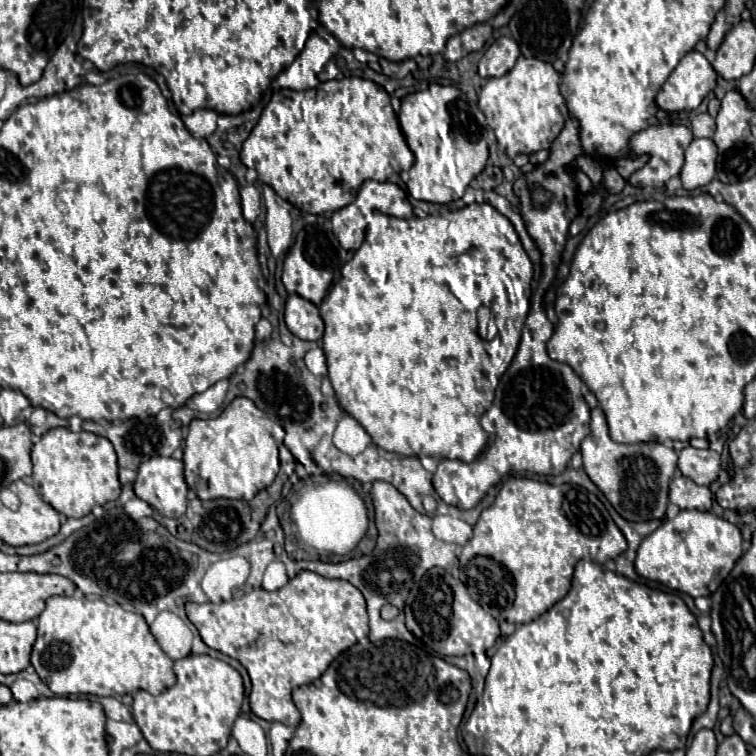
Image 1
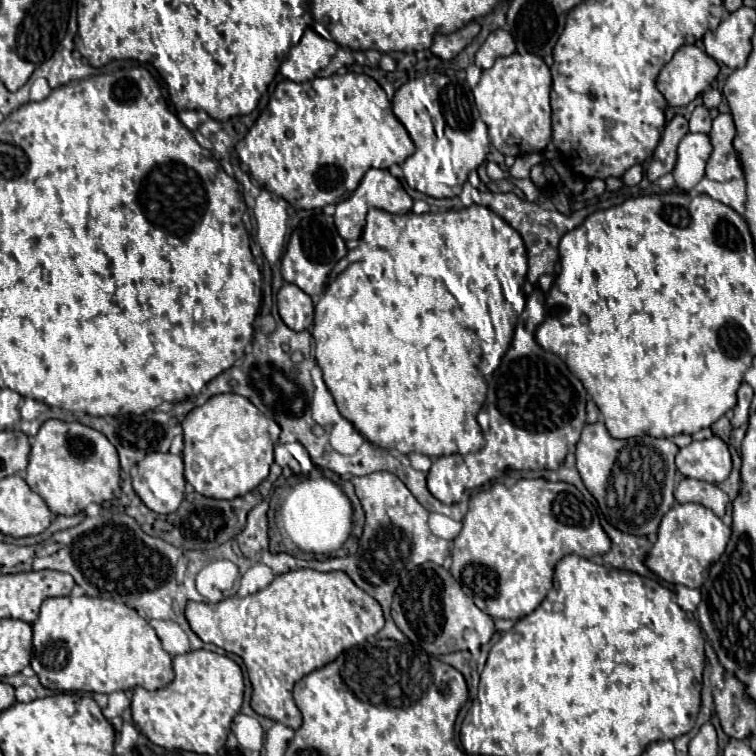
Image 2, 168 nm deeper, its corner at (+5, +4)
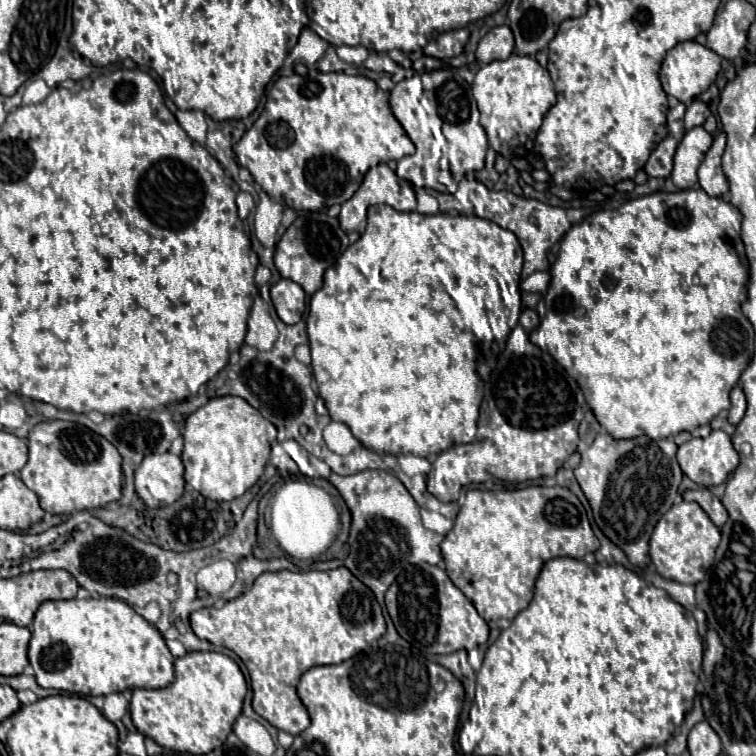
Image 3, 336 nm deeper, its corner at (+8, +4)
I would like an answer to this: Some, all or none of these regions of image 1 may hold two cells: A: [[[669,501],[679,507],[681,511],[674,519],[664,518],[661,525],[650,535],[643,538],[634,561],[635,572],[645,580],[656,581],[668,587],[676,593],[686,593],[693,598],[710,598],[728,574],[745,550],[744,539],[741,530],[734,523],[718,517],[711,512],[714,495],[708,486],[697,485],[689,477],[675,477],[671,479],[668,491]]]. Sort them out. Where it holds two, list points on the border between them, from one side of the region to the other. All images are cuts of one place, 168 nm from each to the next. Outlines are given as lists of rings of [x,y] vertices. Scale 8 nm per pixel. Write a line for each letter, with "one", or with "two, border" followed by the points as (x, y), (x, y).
A: two, border (681, 510), (696, 508), (698, 510), (710, 511)

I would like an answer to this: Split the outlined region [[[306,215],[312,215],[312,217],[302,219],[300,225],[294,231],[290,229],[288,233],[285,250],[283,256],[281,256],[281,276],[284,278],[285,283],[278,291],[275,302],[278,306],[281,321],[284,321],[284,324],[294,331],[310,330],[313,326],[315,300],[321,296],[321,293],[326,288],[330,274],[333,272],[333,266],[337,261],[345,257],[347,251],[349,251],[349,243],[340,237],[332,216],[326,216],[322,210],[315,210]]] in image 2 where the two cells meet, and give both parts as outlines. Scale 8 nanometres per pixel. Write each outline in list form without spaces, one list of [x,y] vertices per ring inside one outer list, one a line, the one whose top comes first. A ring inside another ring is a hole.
[[[315,210],[306,215],[312,217],[302,219],[300,225],[294,231],[290,229],[288,233],[281,256],[281,276],[285,282],[300,287],[304,293],[316,300],[326,288],[333,266],[347,255],[349,243],[340,237],[332,216],[326,216],[322,210]]]
[[[285,282],[278,295],[276,304],[281,321],[294,331],[310,330],[314,322],[315,300],[304,293],[300,287]]]

